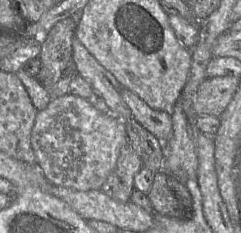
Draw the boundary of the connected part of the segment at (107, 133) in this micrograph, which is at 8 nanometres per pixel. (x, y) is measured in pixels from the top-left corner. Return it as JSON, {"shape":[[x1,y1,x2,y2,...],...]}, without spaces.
{"shape":[[70,94,53,98,48,106,37,113,31,133,31,146,37,164,51,183,79,191,101,190,116,166,123,146,128,142,125,122,111,113,103,113,82,97]]}

